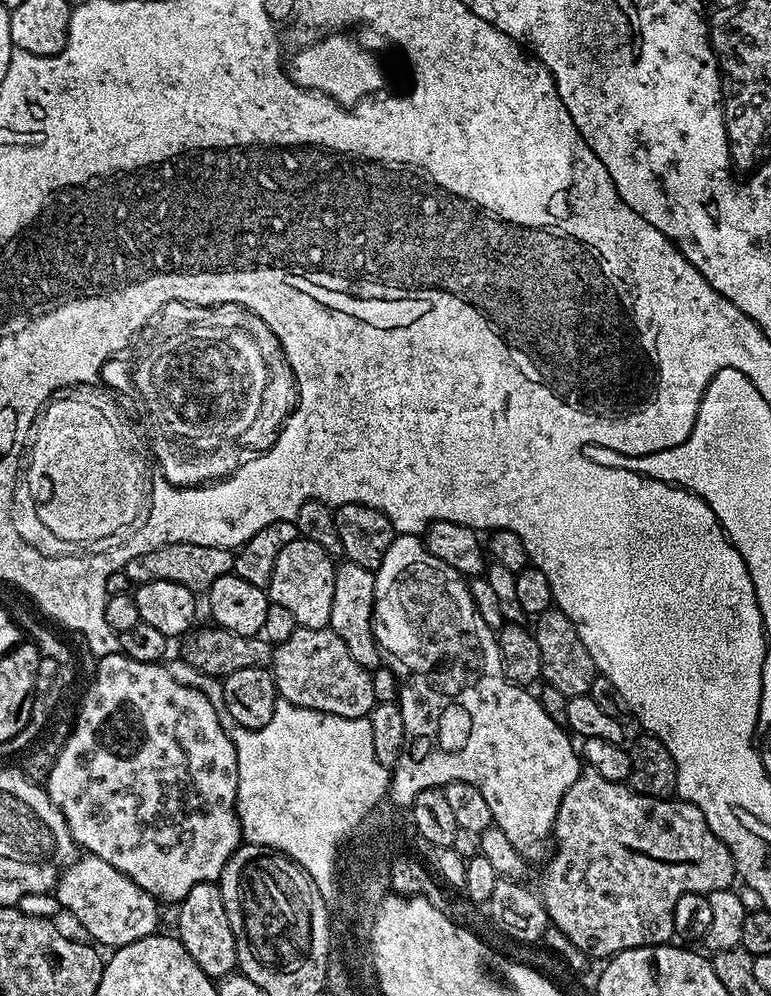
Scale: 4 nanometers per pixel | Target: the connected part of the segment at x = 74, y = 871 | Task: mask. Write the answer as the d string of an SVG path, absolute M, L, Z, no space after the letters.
M84 854L69 864L60 873L54 895L58 898L61 909L65 913L69 912L93 936L91 939L97 945L105 944L108 950L138 942L157 931L156 897L142 890L130 878L126 878L126 874L114 870L110 862L102 862L102 858L97 856Z

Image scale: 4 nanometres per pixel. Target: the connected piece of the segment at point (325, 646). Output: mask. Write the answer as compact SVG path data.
M296 627L294 634L290 634L286 642L275 645L270 671L276 683L279 699L290 702L294 706L329 712L342 718L365 718L377 705L371 671L354 662L350 650L346 650L346 642L342 642L342 638L338 638L338 634L334 634L329 627Z

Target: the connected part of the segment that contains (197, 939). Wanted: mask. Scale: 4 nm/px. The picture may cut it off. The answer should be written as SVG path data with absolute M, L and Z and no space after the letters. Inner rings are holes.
M219 883L196 884L184 900L179 901L180 917L176 920L175 931L186 946L190 958L207 976L223 978L237 971L236 943L234 930L230 930L230 918L226 918L226 906L222 902Z

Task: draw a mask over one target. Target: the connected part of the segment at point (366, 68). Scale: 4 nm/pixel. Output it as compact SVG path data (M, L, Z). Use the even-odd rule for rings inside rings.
M328 34L325 40L317 44L308 44L296 57L286 71L299 88L307 88L310 92L320 92L329 96L341 106L351 106L375 97L376 92L384 84L384 76L380 73L380 64L359 44L351 40L348 34Z

